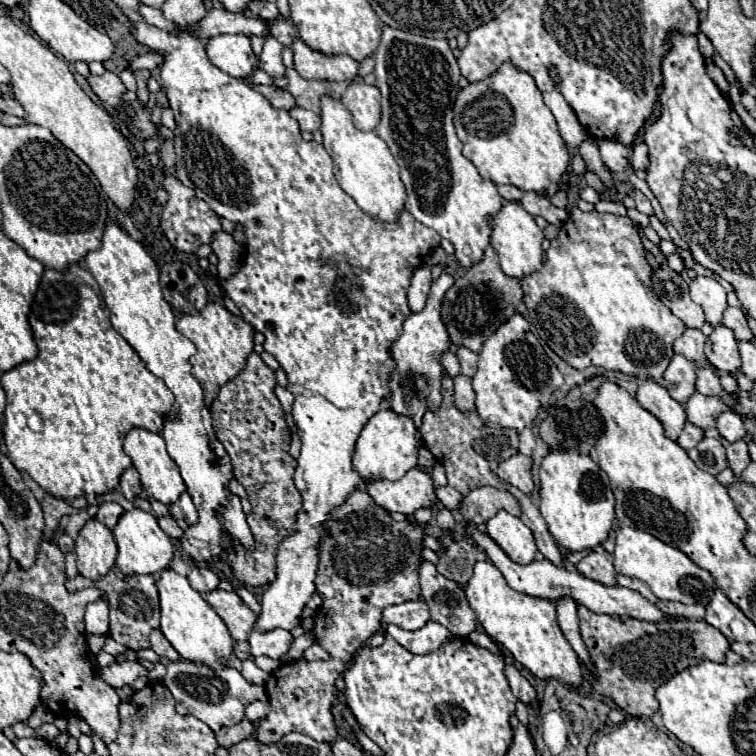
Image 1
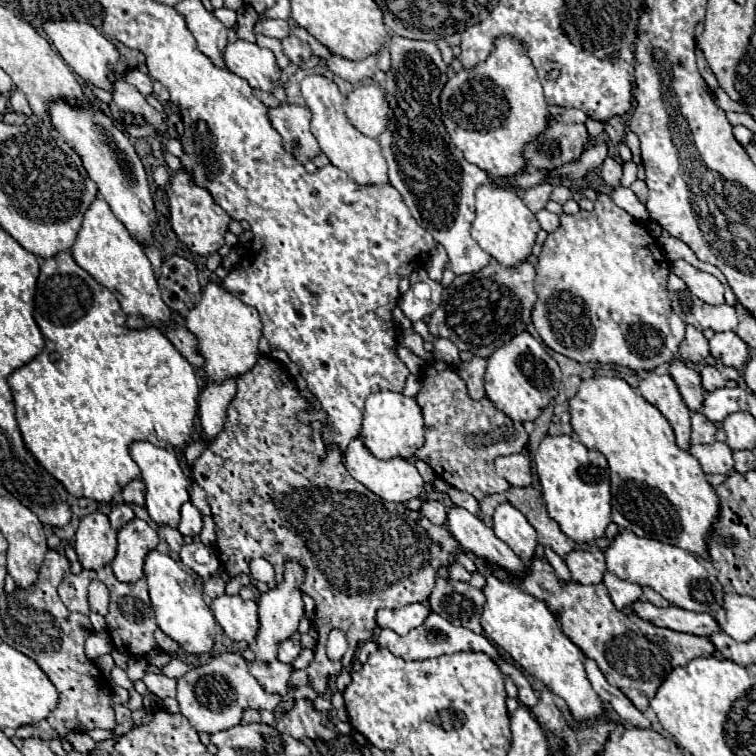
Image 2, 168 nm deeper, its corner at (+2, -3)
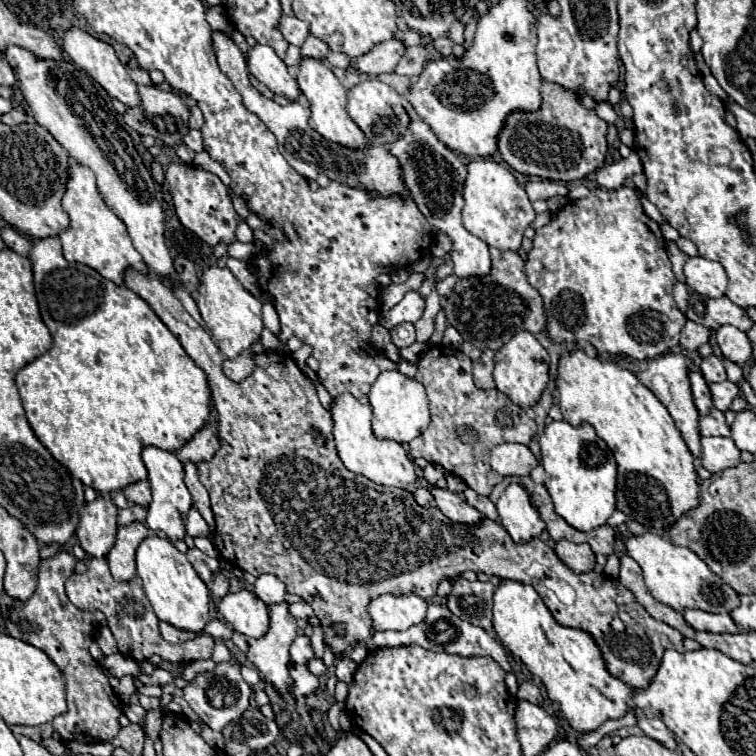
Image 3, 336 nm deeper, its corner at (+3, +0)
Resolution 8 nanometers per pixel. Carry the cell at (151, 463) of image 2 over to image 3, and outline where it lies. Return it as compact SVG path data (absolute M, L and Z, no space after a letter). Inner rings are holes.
M146 447L142 453L142 459L144 459L144 465L148 469L148 481L152 485L152 503L148 505L148 517L146 517L148 527L152 531L164 531L170 541L184 539L184 535L186 535L184 519L192 507L192 497L184 485L182 463L178 461L178 457L174 453L162 451L158 447Z

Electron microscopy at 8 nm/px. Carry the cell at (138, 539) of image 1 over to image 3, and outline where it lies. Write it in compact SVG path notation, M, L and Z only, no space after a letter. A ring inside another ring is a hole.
M138 521L124 525L124 527L118 527L116 543L110 549L110 553L106 555L112 577L116 581L130 581L136 575L134 553L138 549L140 541L146 539L148 535L150 535L148 527L144 523L138 523Z

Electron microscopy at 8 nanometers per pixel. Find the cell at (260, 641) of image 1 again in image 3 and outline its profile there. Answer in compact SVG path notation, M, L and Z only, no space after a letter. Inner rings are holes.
M306 635L296 637L296 641L290 647L290 655L292 655L294 663L308 663L308 661L312 661L314 659L314 649L310 645L310 637L306 637Z

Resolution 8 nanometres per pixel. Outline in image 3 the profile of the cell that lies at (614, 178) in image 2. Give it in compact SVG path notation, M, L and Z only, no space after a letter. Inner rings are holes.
M632 151L630 157L612 163L612 165L604 165L602 169L598 169L596 173L596 183L604 189L618 189L626 177L636 175L642 171L642 163L638 159L638 155Z

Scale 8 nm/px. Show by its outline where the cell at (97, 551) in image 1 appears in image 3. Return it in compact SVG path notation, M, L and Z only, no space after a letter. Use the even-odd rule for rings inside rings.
M98 495L92 503L86 505L76 535L82 549L92 557L106 557L116 541L116 515L118 507L108 495Z

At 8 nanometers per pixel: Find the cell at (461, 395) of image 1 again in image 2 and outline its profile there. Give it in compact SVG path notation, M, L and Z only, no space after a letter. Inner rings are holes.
M473 358L471 362L461 362L457 366L457 374L467 382L467 394L473 400L481 400L485 396L483 390L483 374L485 374L485 358Z

